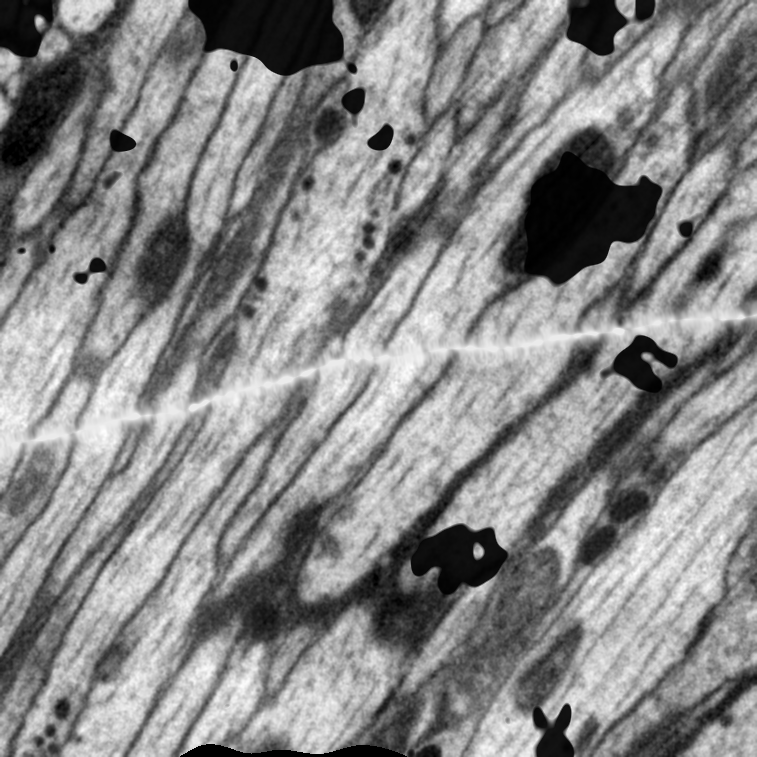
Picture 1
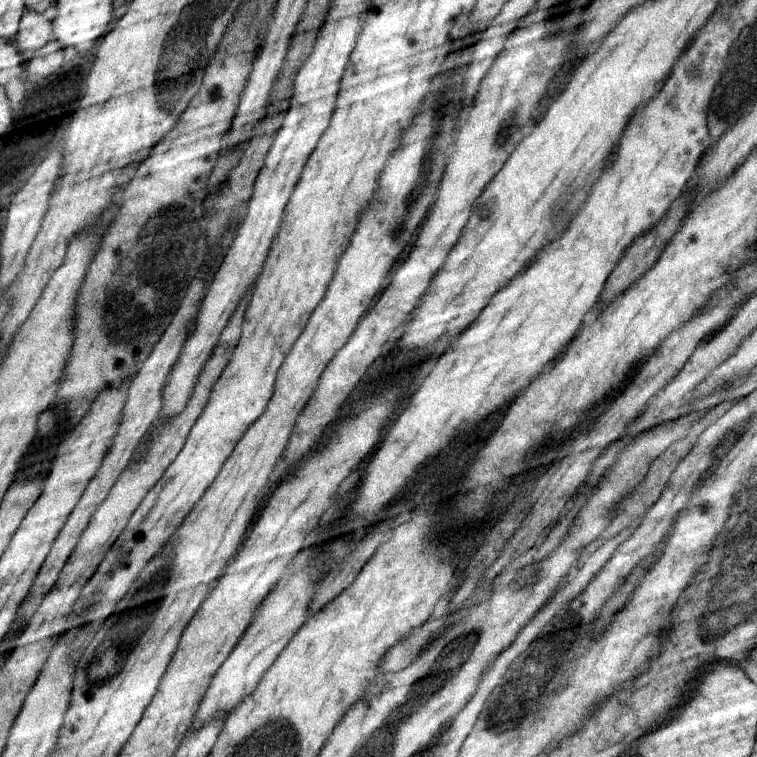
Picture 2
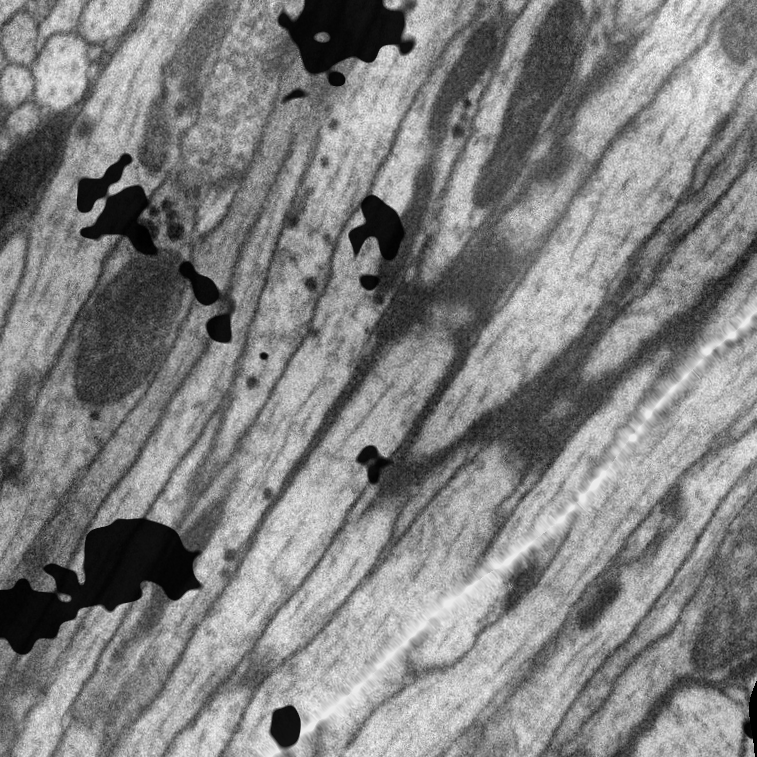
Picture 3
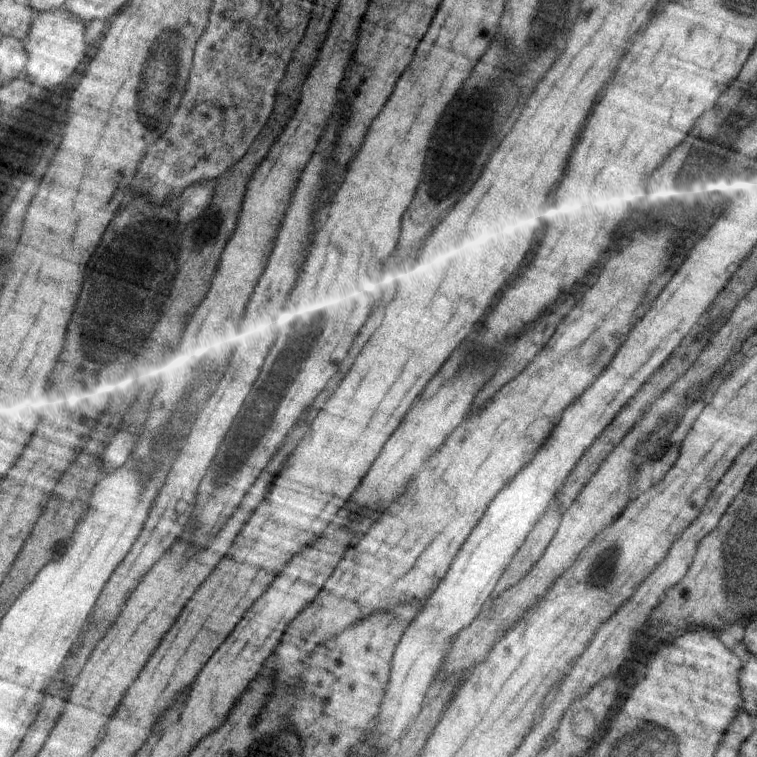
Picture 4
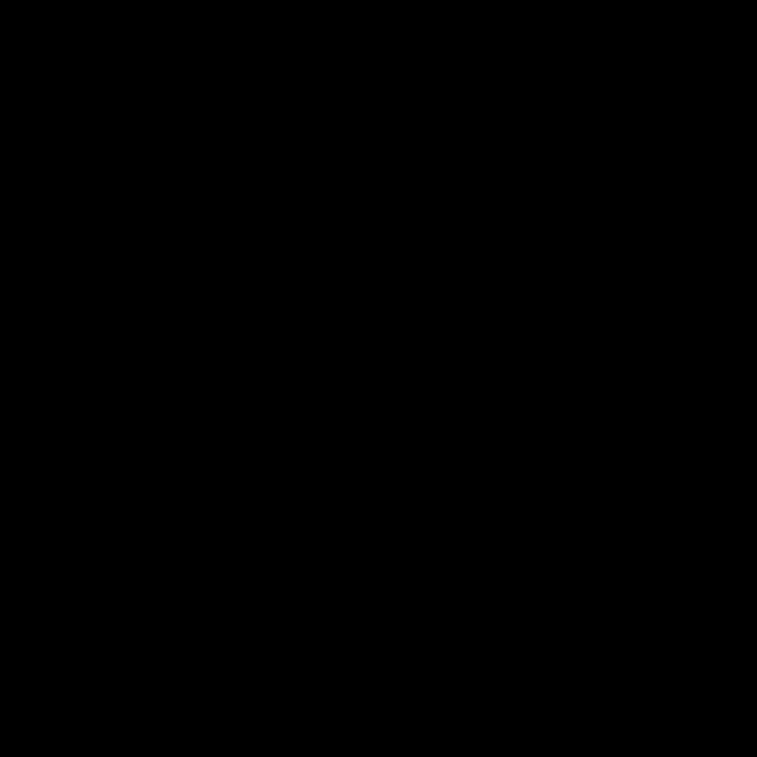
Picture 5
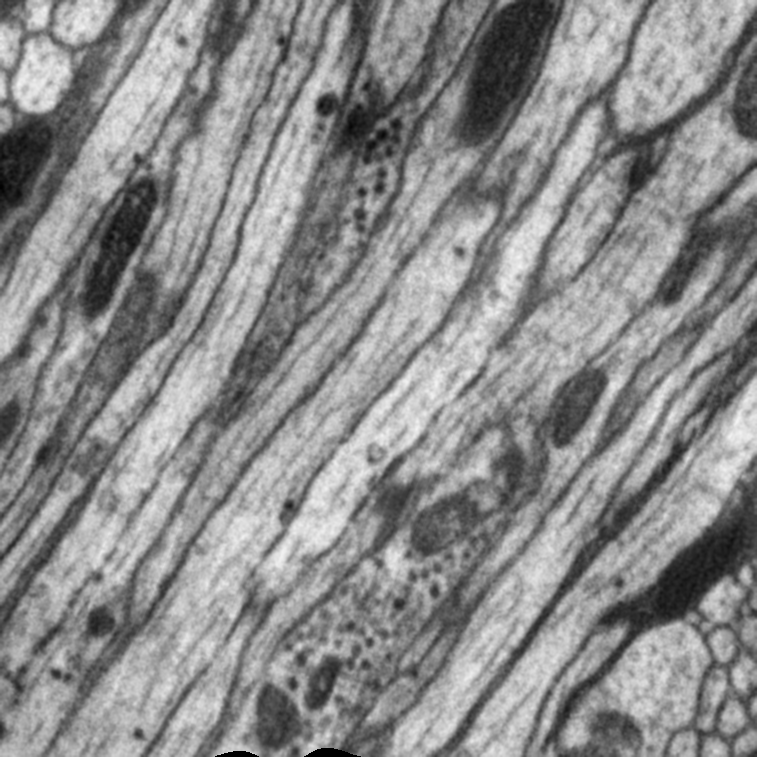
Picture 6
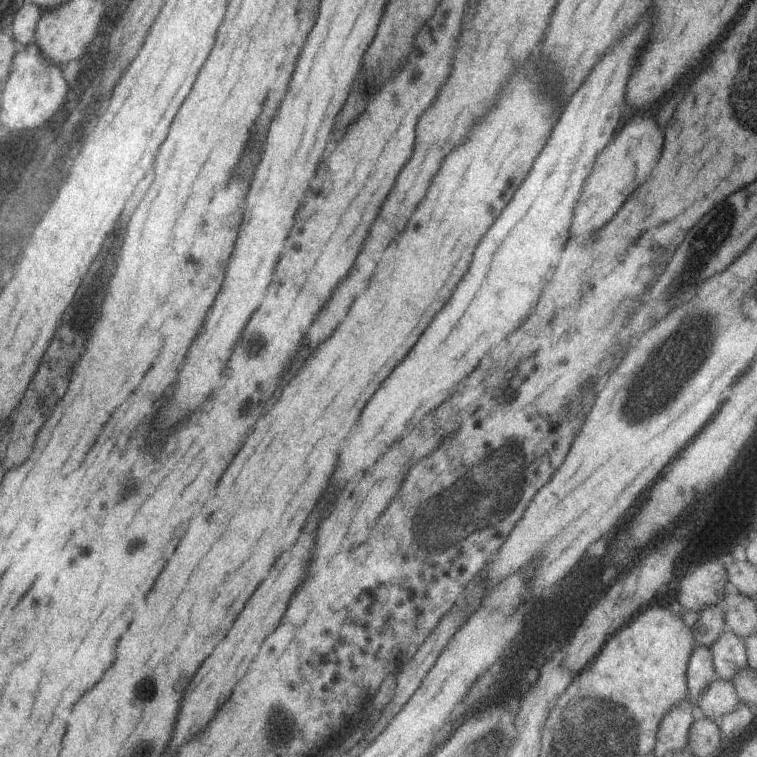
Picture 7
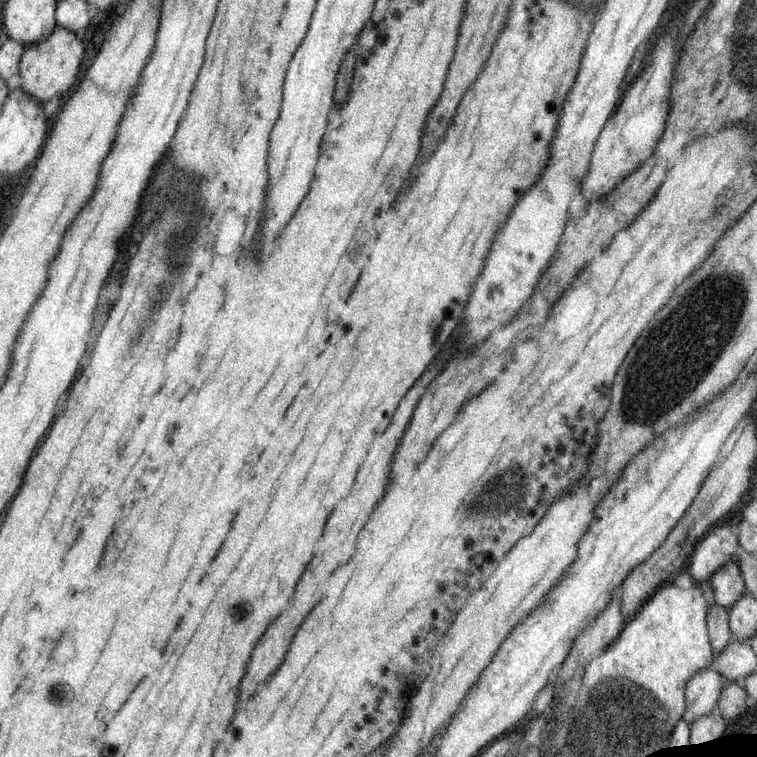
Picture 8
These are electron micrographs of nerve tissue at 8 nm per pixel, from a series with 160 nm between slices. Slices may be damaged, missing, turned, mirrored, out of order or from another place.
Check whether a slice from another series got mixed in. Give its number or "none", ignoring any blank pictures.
none

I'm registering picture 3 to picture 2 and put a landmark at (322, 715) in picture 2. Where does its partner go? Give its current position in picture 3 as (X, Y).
(318, 749)

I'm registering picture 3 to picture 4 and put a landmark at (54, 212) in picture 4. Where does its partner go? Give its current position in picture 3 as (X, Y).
(50, 253)

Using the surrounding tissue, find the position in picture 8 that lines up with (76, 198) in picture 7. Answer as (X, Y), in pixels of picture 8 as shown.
(81, 222)

